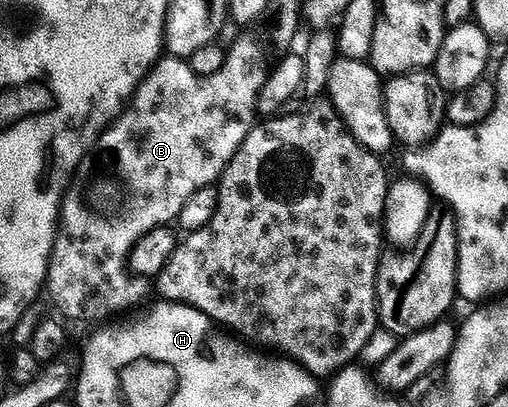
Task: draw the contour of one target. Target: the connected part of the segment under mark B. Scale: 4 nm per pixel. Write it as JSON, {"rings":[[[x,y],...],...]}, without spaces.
{"rings":[[[240,38],[228,50],[228,59],[222,68],[222,72],[218,72],[209,78],[199,78],[191,68],[187,61],[182,58],[174,58],[171,56],[161,57],[160,61],[148,71],[148,75],[144,77],[144,81],[136,87],[136,93],[132,95],[127,103],[126,109],[121,113],[120,117],[96,139],[95,146],[84,156],[83,162],[76,167],[74,177],[62,199],[60,208],[60,220],[58,223],[58,233],[56,243],[52,249],[52,257],[48,264],[48,280],[46,283],[47,293],[52,293],[52,298],[56,301],[56,306],[65,314],[65,319],[73,318],[76,322],[100,322],[112,320],[115,314],[120,314],[123,310],[132,310],[144,297],[148,294],[149,283],[145,279],[137,278],[126,273],[126,263],[128,256],[133,248],[138,244],[138,240],[142,240],[142,236],[146,236],[151,230],[159,230],[167,227],[169,224],[175,223],[179,219],[182,208],[186,208],[186,200],[190,200],[190,196],[194,196],[194,192],[198,192],[207,186],[216,186],[220,177],[224,175],[225,168],[230,164],[230,160],[238,152],[238,148],[246,140],[246,136],[251,132],[254,125],[252,114],[256,110],[256,102],[260,99],[260,90],[264,86],[266,70],[259,66],[258,61],[262,58],[261,52],[257,46],[248,38]]]}

